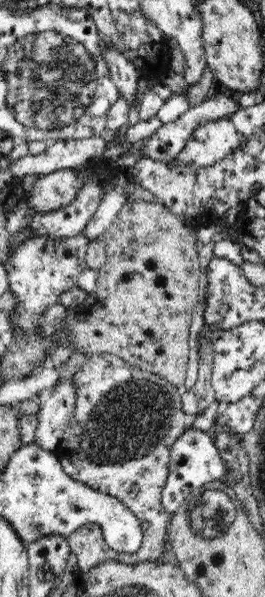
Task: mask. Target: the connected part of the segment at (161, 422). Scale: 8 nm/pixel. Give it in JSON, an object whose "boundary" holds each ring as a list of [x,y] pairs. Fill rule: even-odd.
{"boundary":[[[107,353],[93,354],[79,367],[79,371],[72,379],[76,385],[76,404],[66,427],[67,431],[62,435],[63,443],[58,445],[59,449],[63,449],[63,457],[60,459],[63,470],[71,479],[86,483],[89,487],[121,501],[137,515],[138,521],[142,523],[144,535],[139,551],[134,554],[119,554],[105,543],[104,533],[99,525],[92,523],[81,525],[67,538],[70,550],[77,558],[79,571],[86,572],[107,560],[134,566],[162,556],[169,556],[163,555],[162,551],[165,551],[163,547],[167,547],[164,537],[173,513],[165,509],[162,503],[162,491],[168,478],[171,446],[187,428],[186,413],[183,412],[181,405],[181,394],[177,392],[177,387],[171,385],[164,377],[145,372]]]}

